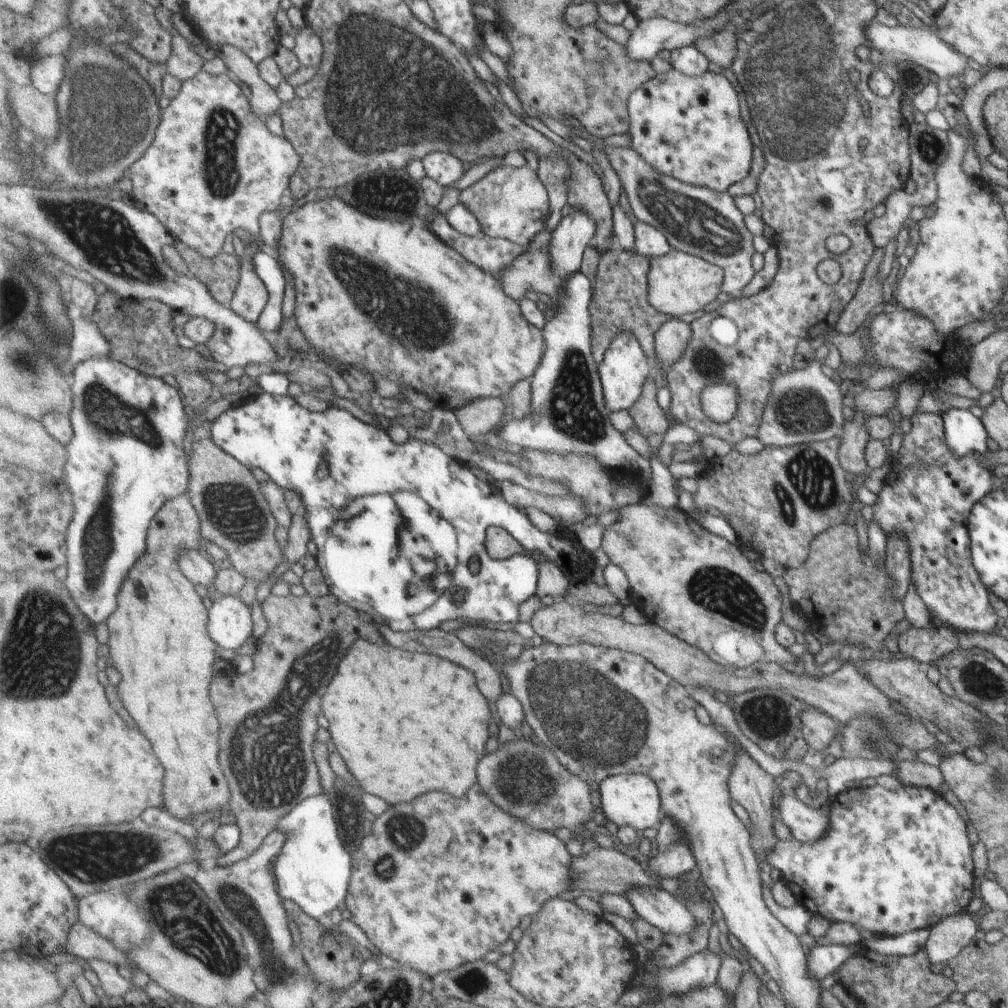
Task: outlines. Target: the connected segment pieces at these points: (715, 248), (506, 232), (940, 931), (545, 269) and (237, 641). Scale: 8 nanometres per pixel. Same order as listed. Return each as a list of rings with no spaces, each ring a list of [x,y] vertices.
[[[629,147],[602,148],[620,179],[620,190],[625,192],[636,219],[655,226],[655,230],[663,234],[670,248],[697,256],[723,270],[723,299],[736,296],[750,283],[754,274],[750,262],[754,252],[752,236],[747,232],[743,217],[727,192],[687,186],[675,178],[659,174]]]
[[[499,166],[489,174],[484,175],[471,185],[459,192],[458,203],[463,204],[479,220],[483,233],[495,239],[504,239],[513,242],[513,244],[525,245],[533,242],[540,230],[545,228],[545,222],[549,218],[549,202],[551,202],[550,192],[539,179],[537,172],[531,170],[529,166],[520,166],[512,168],[511,166]]]
[[[957,913],[947,916],[946,920],[935,924],[929,929],[929,936],[923,950],[927,962],[945,964],[947,954],[961,954],[961,950],[968,946],[977,932],[977,923],[967,913]]]
[[[528,250],[503,270],[503,290],[517,302],[539,294],[557,298],[559,281],[553,272],[555,268],[549,264],[549,252]]]
[[[235,593],[221,596],[209,611],[208,631],[219,648],[235,650],[253,634],[250,607]]]

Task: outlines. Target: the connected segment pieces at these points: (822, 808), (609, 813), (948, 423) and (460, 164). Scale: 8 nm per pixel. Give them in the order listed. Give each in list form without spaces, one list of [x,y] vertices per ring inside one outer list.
[[[783,795],[775,801],[775,810],[779,813],[779,820],[791,836],[798,842],[815,842],[823,838],[823,832],[829,830],[829,801],[823,800],[818,808],[811,808],[802,804],[794,796]]]
[[[641,772],[609,776],[600,783],[598,791],[602,812],[617,827],[631,826],[635,831],[658,827],[660,792],[653,777]]]
[[[950,409],[941,418],[945,445],[955,456],[986,452],[986,431],[969,410]]]
[[[441,151],[432,152],[424,157],[424,168],[429,178],[439,182],[441,186],[451,188],[468,169],[468,163],[457,159],[453,154]]]

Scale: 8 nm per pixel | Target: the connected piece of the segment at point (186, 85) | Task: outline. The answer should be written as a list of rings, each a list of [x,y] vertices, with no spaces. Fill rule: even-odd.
[[[201,69],[193,78],[186,80],[182,83],[178,93],[172,98],[167,108],[164,110],[163,122],[159,125],[159,132],[154,140],[154,143],[148,148],[148,151],[143,155],[142,159],[139,159],[137,163],[133,163],[128,171],[128,175],[132,180],[132,191],[130,197],[134,203],[151,212],[155,215],[167,228],[168,231],[178,238],[180,241],[185,243],[187,246],[191,246],[197,253],[200,253],[205,257],[217,256],[219,252],[222,252],[225,242],[227,242],[227,236],[234,234],[239,229],[245,229],[251,231],[253,234],[253,244],[244,246],[243,251],[240,253],[241,266],[238,268],[239,280],[235,286],[231,303],[229,306],[243,318],[248,321],[258,322],[258,318],[263,314],[265,307],[268,303],[269,293],[265,283],[259,278],[254,269],[252,263],[252,256],[257,252],[261,251],[258,248],[260,245],[259,232],[259,218],[263,212],[276,211],[283,206],[281,200],[284,200],[285,190],[289,188],[289,182],[292,182],[293,174],[299,172],[299,166],[301,166],[301,154],[293,148],[293,144],[285,138],[284,135],[277,135],[269,130],[269,126],[265,124],[265,120],[258,114],[255,114],[251,110],[251,104],[249,104],[249,98],[245,96],[245,92],[241,90],[241,86],[237,84],[236,79],[233,78],[229,73],[221,75],[211,75],[209,72],[205,72]]]

